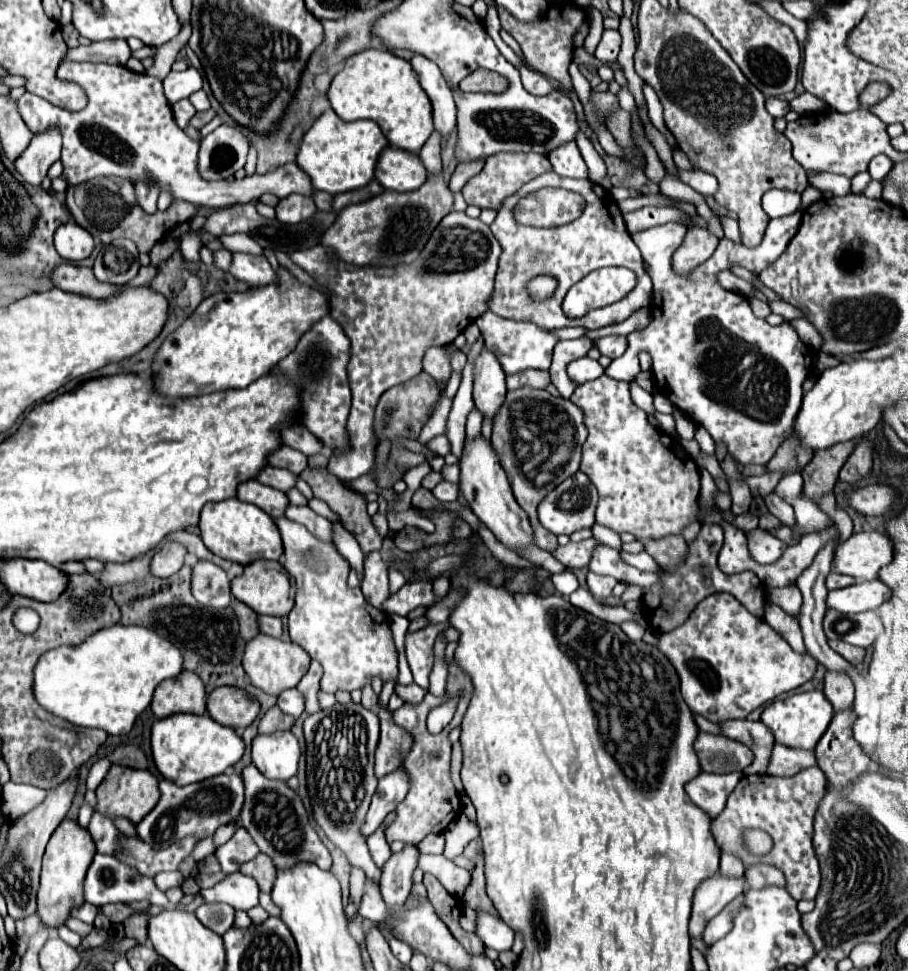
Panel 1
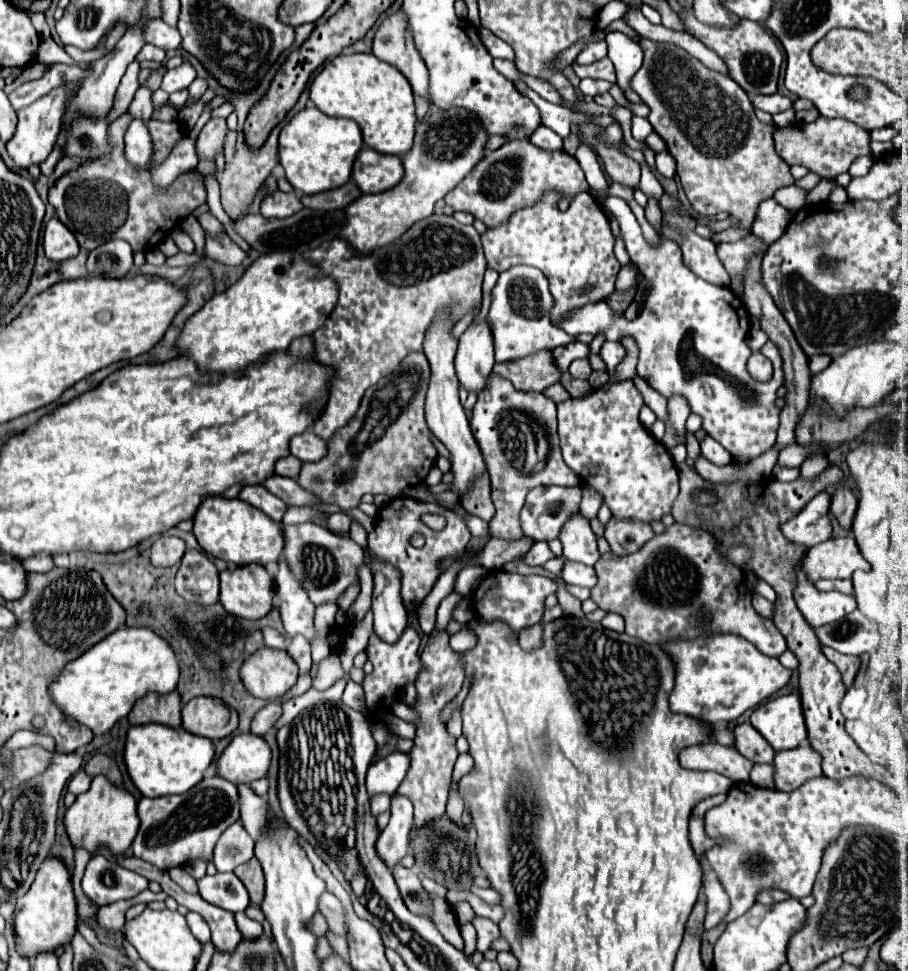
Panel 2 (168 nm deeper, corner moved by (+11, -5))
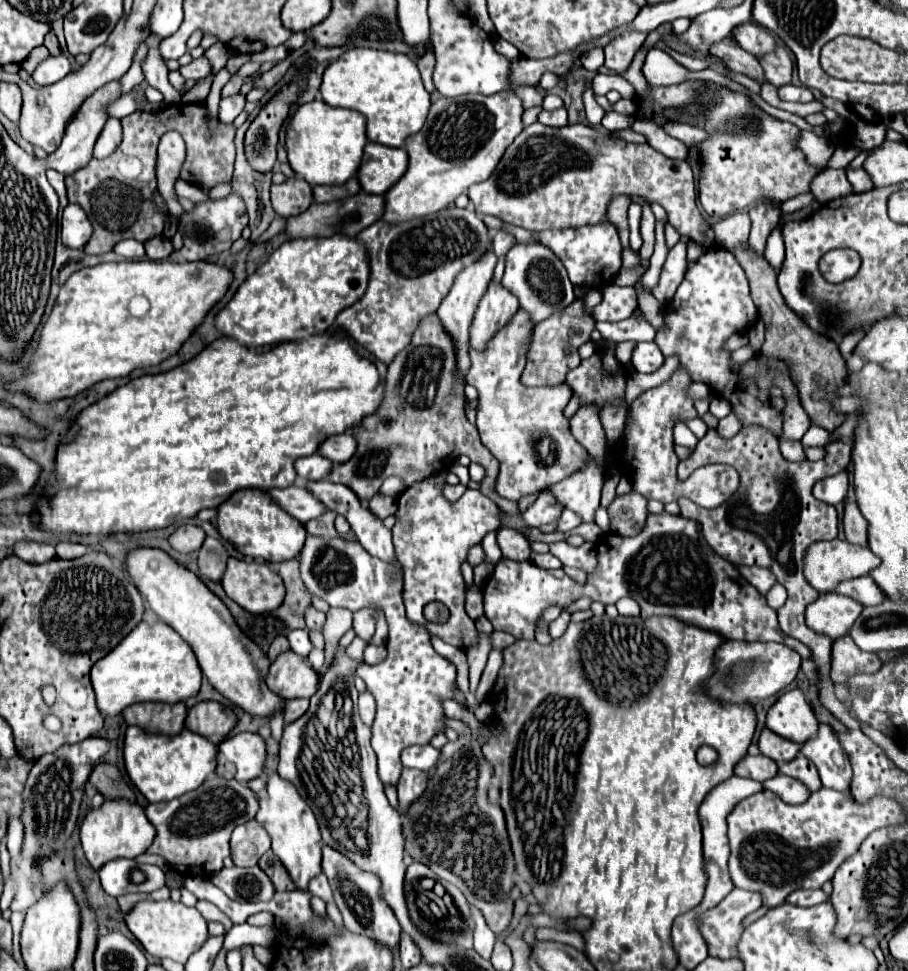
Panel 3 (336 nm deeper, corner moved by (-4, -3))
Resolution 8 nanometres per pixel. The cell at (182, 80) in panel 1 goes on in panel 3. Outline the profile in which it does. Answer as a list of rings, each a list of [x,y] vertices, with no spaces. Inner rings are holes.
[[[198,58],[198,60],[192,60],[188,66],[182,66],[180,68],[180,74],[186,78],[186,80],[202,80],[206,76],[212,74],[212,66],[208,62],[208,58]]]

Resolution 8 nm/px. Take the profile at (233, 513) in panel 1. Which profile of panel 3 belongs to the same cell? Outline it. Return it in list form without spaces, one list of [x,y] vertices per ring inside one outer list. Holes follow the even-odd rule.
[[[256,488],[232,494],[232,498],[228,498],[228,502],[218,508],[216,528],[220,530],[222,538],[228,540],[242,556],[262,558],[266,562],[292,560],[294,556],[298,556],[306,540],[304,524],[282,510],[268,492]]]

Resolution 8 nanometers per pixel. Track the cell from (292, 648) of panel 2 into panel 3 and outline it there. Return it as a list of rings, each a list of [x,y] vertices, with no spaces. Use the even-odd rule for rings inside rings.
[[[310,604],[310,606],[306,608],[306,612],[304,612],[304,620],[306,620],[306,624],[308,624],[310,630],[322,630],[326,616],[324,616],[324,612],[320,612],[318,608],[314,608],[314,606]]]

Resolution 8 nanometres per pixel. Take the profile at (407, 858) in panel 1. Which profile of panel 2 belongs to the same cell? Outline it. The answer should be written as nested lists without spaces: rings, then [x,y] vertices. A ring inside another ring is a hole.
[[[405,796],[391,798],[391,820],[385,832],[375,842],[379,858],[387,868],[395,868],[407,854],[411,842],[411,826],[413,826],[413,806]]]

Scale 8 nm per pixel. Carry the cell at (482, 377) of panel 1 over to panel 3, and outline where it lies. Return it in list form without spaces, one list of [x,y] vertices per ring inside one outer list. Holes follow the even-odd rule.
[[[492,280],[474,312],[470,328],[470,344],[476,350],[482,350],[488,338],[492,338],[496,330],[506,326],[506,322],[510,322],[516,310],[518,310],[516,296],[510,290],[506,290],[502,282]]]

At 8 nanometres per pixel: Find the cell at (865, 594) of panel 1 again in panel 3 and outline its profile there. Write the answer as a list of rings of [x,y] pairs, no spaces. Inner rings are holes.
[[[828,592],[820,594],[818,600],[814,600],[806,608],[806,624],[810,630],[836,640],[850,632],[860,612],[862,606],[856,600],[836,592]]]

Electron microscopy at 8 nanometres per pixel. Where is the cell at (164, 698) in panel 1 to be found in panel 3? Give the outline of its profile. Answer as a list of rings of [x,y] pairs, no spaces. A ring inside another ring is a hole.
[[[158,702],[134,704],[134,706],[128,706],[122,712],[122,716],[128,726],[132,724],[138,728],[144,728],[146,732],[172,736],[184,728],[186,706],[184,706],[184,702],[178,702],[178,704],[158,704]]]

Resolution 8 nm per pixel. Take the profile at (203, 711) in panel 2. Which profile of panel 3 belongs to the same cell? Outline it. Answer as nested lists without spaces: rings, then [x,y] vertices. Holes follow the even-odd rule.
[[[200,702],[188,710],[184,726],[204,738],[226,736],[236,726],[236,716],[218,702]]]

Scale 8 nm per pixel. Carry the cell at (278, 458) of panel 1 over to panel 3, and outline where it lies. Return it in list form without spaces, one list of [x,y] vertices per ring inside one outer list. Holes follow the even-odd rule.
[[[318,452],[312,454],[312,456],[304,456],[304,458],[296,460],[298,476],[308,478],[308,480],[324,480],[324,478],[328,478],[332,466],[334,464],[328,458],[320,456]]]

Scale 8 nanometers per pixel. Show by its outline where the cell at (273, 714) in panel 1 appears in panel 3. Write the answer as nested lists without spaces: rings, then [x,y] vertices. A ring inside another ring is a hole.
[[[306,698],[288,700],[286,706],[284,706],[284,722],[290,724],[290,722],[298,720],[306,710],[308,710],[308,700],[306,700]]]

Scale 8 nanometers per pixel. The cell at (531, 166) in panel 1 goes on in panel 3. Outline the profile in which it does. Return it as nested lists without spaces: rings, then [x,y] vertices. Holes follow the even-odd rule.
[[[538,120],[522,130],[522,134],[512,142],[512,146],[502,156],[498,168],[492,176],[468,190],[468,196],[478,214],[492,214],[506,224],[522,226],[528,230],[548,230],[548,228],[572,228],[572,226],[594,226],[608,224],[608,206],[616,196],[642,198],[658,202],[667,213],[667,221],[681,236],[688,236],[702,246],[712,246],[706,242],[704,232],[708,222],[702,218],[696,206],[696,184],[688,162],[670,160],[656,152],[648,144],[630,144],[616,140],[612,136],[600,134],[588,124],[568,124],[564,128],[544,126]]]

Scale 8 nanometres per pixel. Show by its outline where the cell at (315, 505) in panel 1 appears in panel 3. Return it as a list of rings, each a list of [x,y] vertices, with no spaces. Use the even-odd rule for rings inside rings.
[[[364,608],[354,614],[354,632],[364,642],[370,642],[374,636],[374,618],[372,618],[374,612],[376,608]]]

